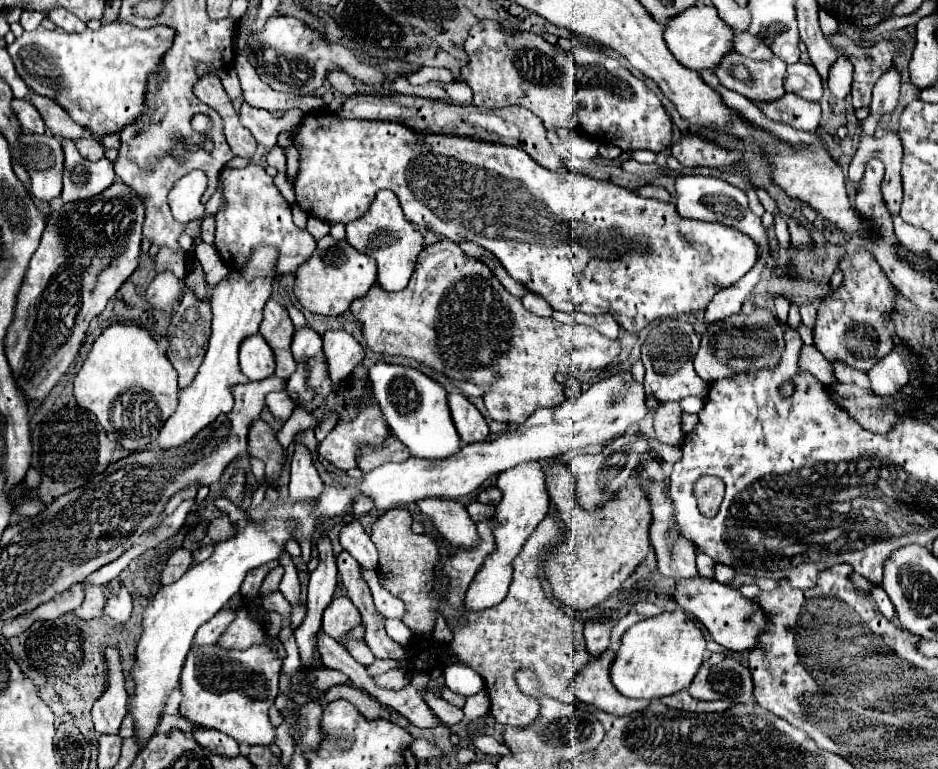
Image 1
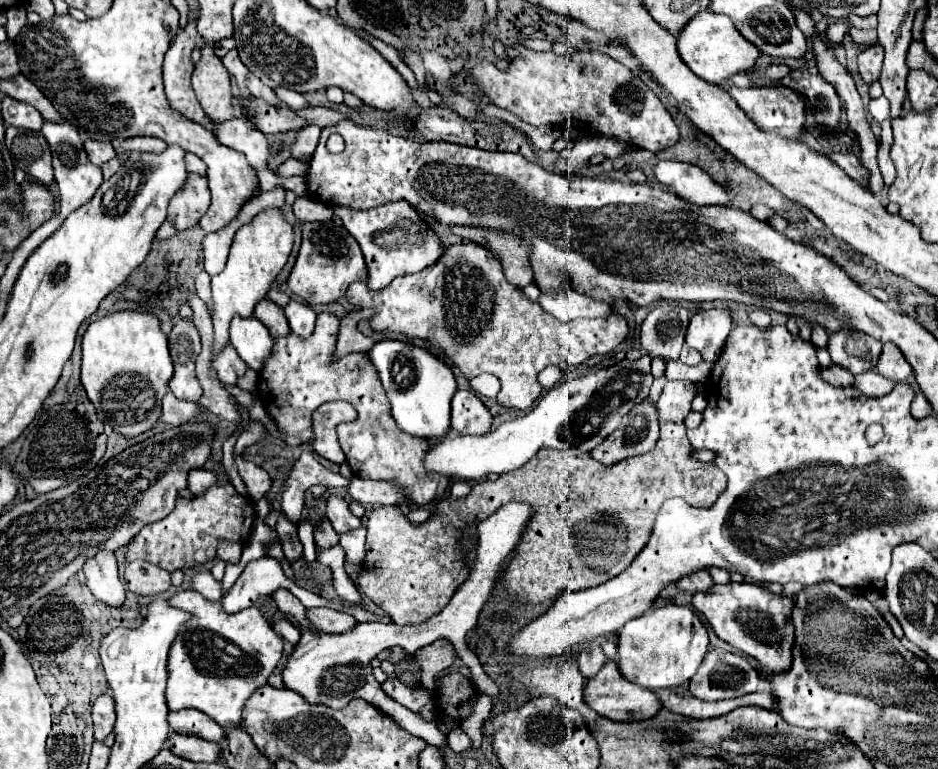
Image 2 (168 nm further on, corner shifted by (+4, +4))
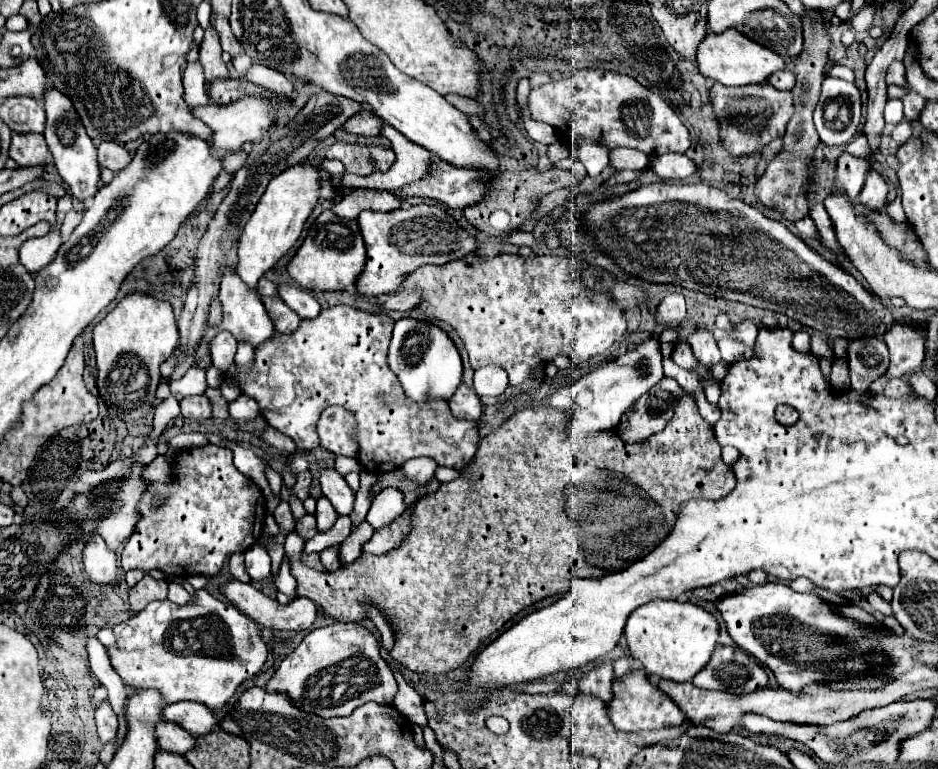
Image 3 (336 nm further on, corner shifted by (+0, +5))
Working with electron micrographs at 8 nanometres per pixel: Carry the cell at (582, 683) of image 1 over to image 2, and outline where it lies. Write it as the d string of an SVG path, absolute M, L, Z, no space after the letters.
M607 661L605 667L601 669L601 673L597 673L597 677L587 681L585 703L597 715L601 715L609 721L645 721L645 719L651 719L661 709L661 701L655 697L655 693L651 689L639 687L639 685L633 685L631 681L627 681L621 675L615 661Z

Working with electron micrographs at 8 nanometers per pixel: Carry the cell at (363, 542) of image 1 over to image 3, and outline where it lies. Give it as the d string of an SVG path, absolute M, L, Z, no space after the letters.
M323 470L319 482L321 482L323 496L331 500L331 504L333 504L337 514L347 516L347 514L353 512L355 492L347 486L343 476L339 476L335 470Z

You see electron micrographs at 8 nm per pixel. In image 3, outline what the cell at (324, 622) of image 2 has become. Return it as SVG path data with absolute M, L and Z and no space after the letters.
M233 580L233 582L225 584L225 586L221 588L221 592L225 594L225 598L227 598L231 604L235 604L237 608L241 608L241 612L245 612L249 618L253 618L259 626L273 628L273 630L275 630L275 628L277 628L277 630L307 630L307 628L311 628L311 624L321 616L317 604L313 604L313 600L309 600L309 598L299 596L299 598L295 598L293 602L281 606L277 600L273 600L273 598L265 596L263 592L259 592L253 584L243 584L243 582L239 582L239 580Z

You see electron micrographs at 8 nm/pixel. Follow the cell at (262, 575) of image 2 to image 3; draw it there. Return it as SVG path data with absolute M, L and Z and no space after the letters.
M255 546L255 550L249 548L245 552L245 568L247 568L247 574L255 582L261 582L261 580L269 578L269 574L271 574L271 558L269 558L267 550L263 550L263 546Z

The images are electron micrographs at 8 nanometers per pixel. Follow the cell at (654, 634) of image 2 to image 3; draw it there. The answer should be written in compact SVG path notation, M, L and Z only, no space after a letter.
M653 600L629 616L625 638L629 654L643 664L647 674L663 680L687 682L709 662L719 638L719 626L709 612L691 602Z

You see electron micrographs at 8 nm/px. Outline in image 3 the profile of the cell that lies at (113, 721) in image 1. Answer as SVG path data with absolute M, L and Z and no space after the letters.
M107 700L97 708L95 722L97 722L97 734L103 744L111 742L117 736L117 714L113 712L113 708Z

